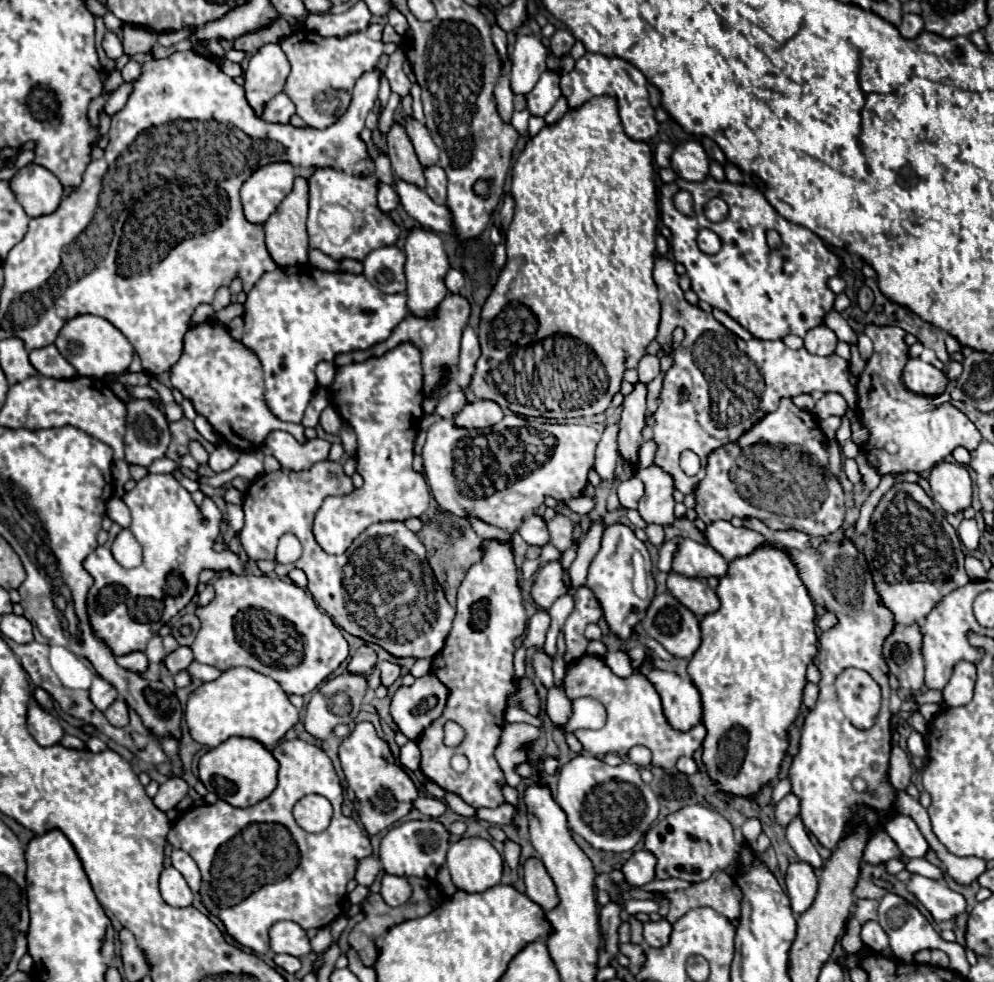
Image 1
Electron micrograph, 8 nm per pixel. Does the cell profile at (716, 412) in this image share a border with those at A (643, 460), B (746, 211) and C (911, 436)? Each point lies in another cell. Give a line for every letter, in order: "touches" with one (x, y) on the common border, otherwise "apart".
A: touches (654, 452)
B: touches (766, 339)
C: touches (857, 397)

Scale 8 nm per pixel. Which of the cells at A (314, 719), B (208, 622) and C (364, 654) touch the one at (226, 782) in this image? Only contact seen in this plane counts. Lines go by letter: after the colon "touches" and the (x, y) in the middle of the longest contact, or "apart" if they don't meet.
A: apart
B: apart
C: apart

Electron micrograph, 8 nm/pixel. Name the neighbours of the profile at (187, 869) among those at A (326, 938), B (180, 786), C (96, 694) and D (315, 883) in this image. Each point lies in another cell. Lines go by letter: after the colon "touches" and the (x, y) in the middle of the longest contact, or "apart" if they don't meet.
A: apart
B: apart
C: apart
D: touches (196, 865)

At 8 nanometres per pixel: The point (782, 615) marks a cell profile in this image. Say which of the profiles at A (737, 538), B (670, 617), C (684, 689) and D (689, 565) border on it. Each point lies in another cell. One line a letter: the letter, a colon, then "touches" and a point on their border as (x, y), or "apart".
A: touches (750, 552)
B: touches (700, 639)
C: touches (700, 696)
D: touches (725, 573)

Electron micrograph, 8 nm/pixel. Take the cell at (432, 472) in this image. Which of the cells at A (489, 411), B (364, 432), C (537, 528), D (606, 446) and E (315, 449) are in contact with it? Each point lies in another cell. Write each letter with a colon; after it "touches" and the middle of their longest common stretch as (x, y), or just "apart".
A: touches (478, 428)
B: touches (427, 484)
C: touches (524, 516)
D: touches (593, 456)
E: apart

